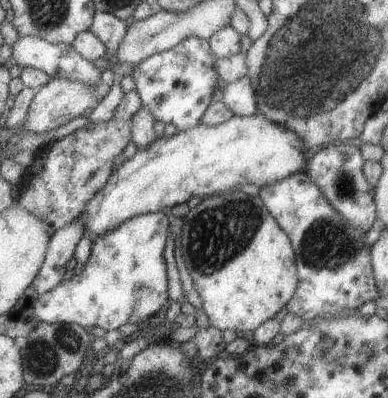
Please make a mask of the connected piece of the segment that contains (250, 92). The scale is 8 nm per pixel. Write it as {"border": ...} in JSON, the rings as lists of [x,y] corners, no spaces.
{"border":[[[247,76],[238,78],[236,82],[222,83],[222,102],[233,115],[249,117],[258,115],[256,96],[252,82]]]}

